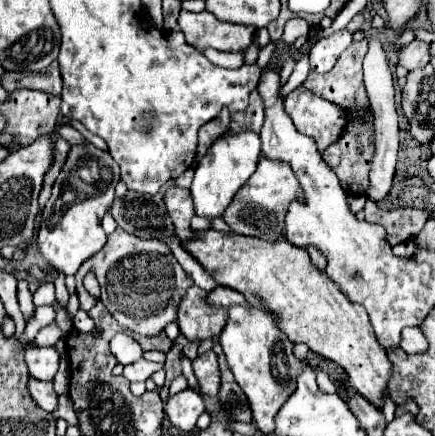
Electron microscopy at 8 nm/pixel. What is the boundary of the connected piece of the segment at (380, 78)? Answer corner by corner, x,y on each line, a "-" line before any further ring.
379,36
369,38
369,50
363,62
363,74
365,74
365,88
369,96
369,108
373,114
373,126
375,126
375,158
371,164
371,186
367,190
367,196
375,202
383,200
387,192
391,190
393,174
395,174
395,162
397,162
397,150
399,150
399,126
397,126
397,110
395,110
395,100
393,100
393,76
387,64
385,56
385,46
379,40

